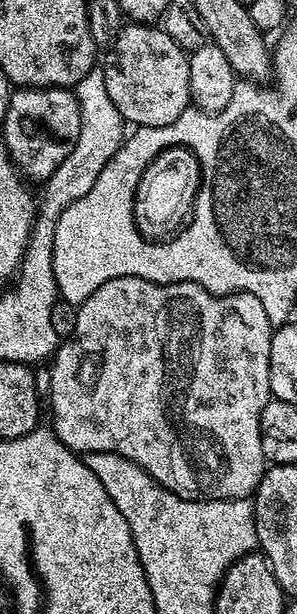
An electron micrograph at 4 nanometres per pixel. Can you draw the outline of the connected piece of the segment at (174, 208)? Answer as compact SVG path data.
M161 145L161 149L147 157L131 191L133 205L129 207L129 215L133 217L135 233L187 233L189 227L194 227L197 191L204 185L203 173L201 153L169 151L169 145Z

